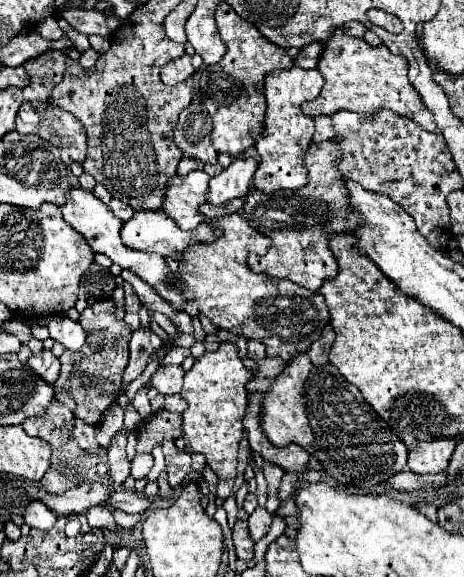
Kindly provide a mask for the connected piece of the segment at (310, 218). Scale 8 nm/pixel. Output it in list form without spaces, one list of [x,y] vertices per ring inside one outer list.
[[[323,141],[319,145],[313,143],[303,157],[309,177],[305,187],[295,191],[275,191],[269,195],[251,191],[247,195],[239,213],[251,221],[253,229],[271,237],[271,247],[263,257],[253,253],[247,257],[247,265],[253,273],[287,279],[311,291],[317,291],[325,279],[331,279],[337,273],[337,261],[327,245],[327,237],[331,233],[347,233],[347,193],[343,193],[343,177],[337,171],[339,157],[341,149],[333,141]]]

